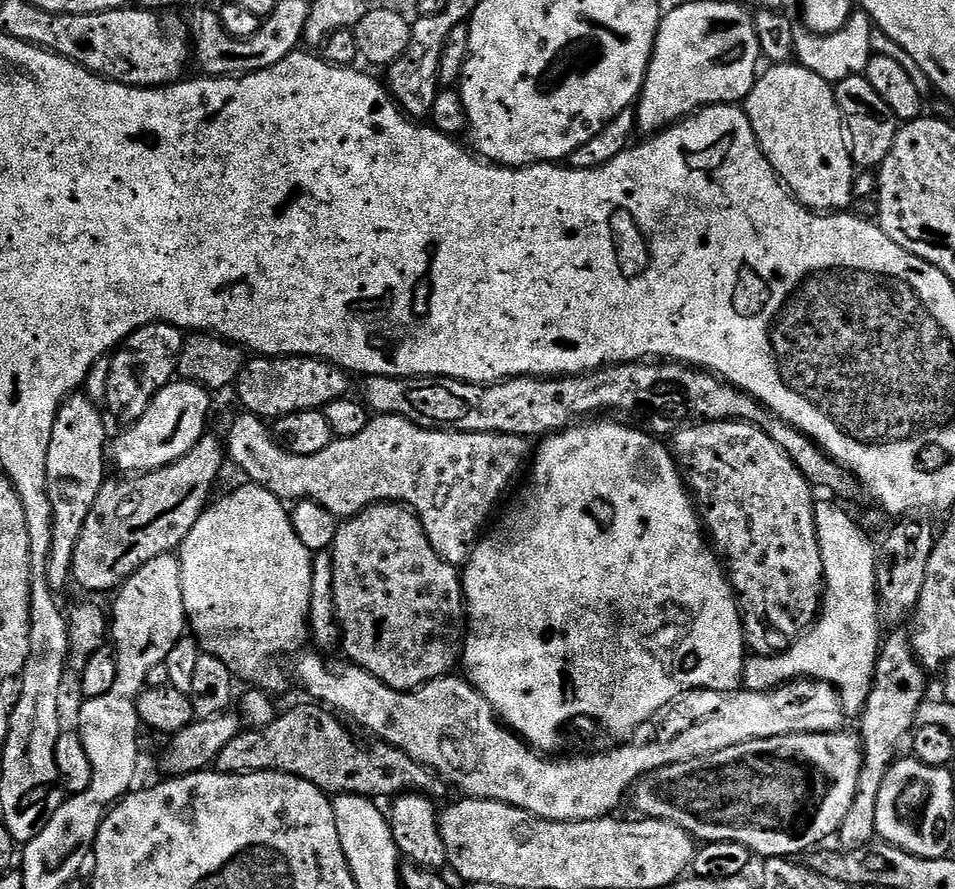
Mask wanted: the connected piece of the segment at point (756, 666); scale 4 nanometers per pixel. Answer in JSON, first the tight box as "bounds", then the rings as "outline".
{"bounds":[743,503,882,714],"outline":[[[817,503],[816,506],[816,529],[818,530],[818,544],[822,550],[822,564],[824,566],[824,602],[820,606],[820,615],[816,617],[815,624],[808,629],[807,633],[800,637],[799,640],[793,642],[792,647],[787,652],[781,652],[778,656],[758,656],[749,655],[744,661],[744,682],[743,687],[749,692],[771,692],[773,688],[779,688],[782,684],[791,684],[794,680],[821,680],[827,684],[833,684],[837,692],[840,694],[840,701],[844,707],[845,713],[859,714],[864,711],[866,702],[870,698],[870,690],[872,689],[872,679],[876,670],[876,660],[880,656],[880,645],[882,643],[882,631],[880,632],[880,624],[882,625],[882,609],[880,606],[880,593],[878,591],[878,575],[876,576],[876,552],[878,556],[878,548],[872,545],[872,540],[839,508],[841,505]]]}

